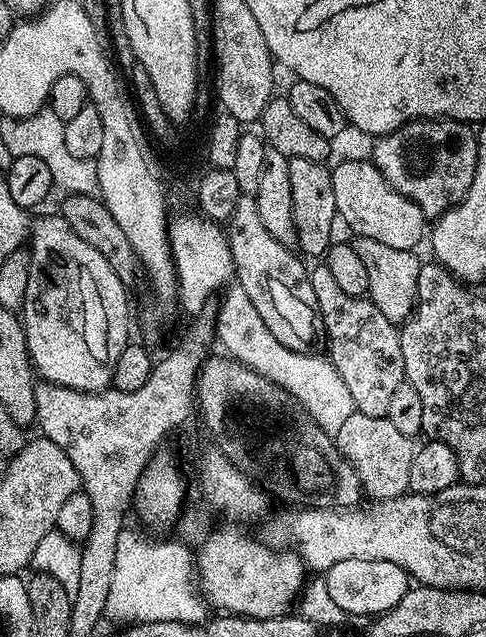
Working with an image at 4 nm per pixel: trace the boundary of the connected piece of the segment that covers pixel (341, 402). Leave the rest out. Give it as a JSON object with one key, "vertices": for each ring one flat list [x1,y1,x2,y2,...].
{"vertices":[[231,288,222,302,222,307,217,307,216,338,220,346,222,342,226,349,223,351,229,357,237,358,239,362,260,372,260,376,287,390,310,413,312,420,320,428,324,428,326,434,337,435,344,420,356,413,348,387,344,385,340,372,336,372,336,368,330,363,329,357,321,353,318,355,318,352,301,354,280,344,280,340,276,340,272,332,268,332,268,324,260,320,260,312,256,312,252,300,248,300,243,290]]}

